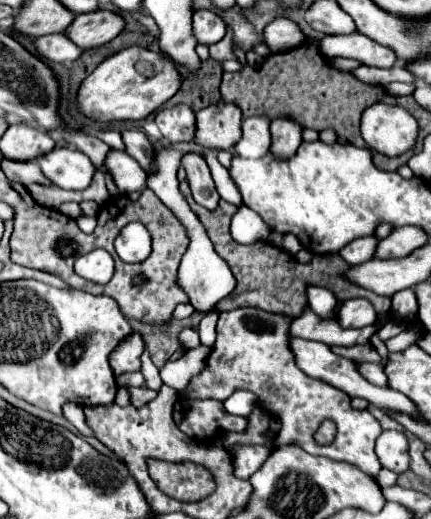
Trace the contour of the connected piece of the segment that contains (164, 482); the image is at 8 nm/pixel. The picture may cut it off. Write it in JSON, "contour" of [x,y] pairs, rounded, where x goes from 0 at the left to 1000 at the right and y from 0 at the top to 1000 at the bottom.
{"contour":[[[346,890],[346,909],[355,929],[374,948],[397,960],[420,960],[415,967],[457,967],[499,944],[499,929],[471,898],[457,894],[401,894],[401,890]]]}

